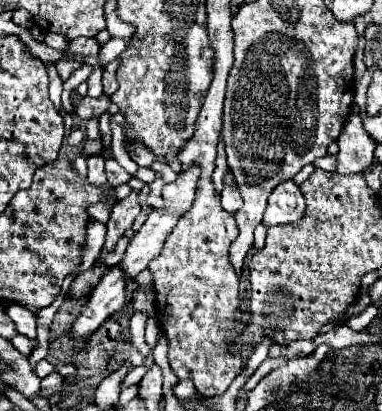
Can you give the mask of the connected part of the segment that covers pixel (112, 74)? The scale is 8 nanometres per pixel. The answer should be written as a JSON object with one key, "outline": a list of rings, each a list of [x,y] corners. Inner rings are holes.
{"outline":[[[114,59],[112,63],[106,65],[104,75],[102,75],[102,91],[104,91],[104,95],[112,95],[116,91],[116,87],[118,87],[118,83],[116,83],[118,67],[120,67],[120,59]]]}

